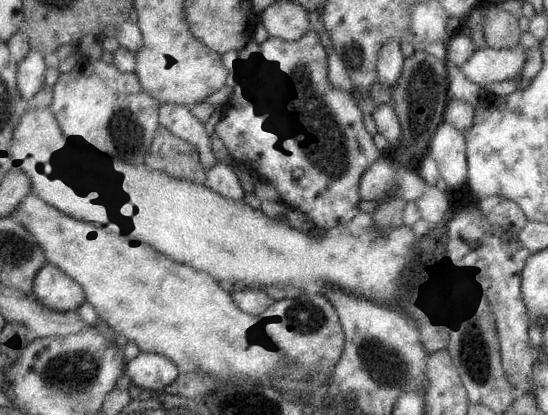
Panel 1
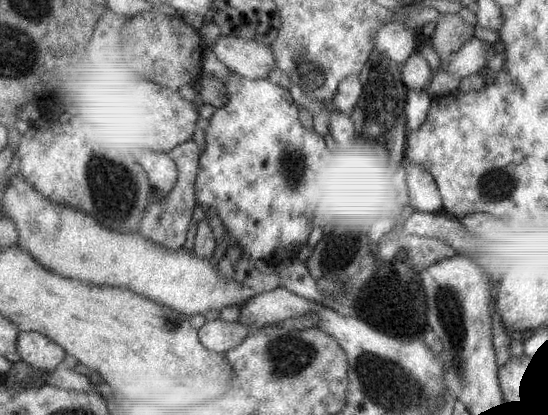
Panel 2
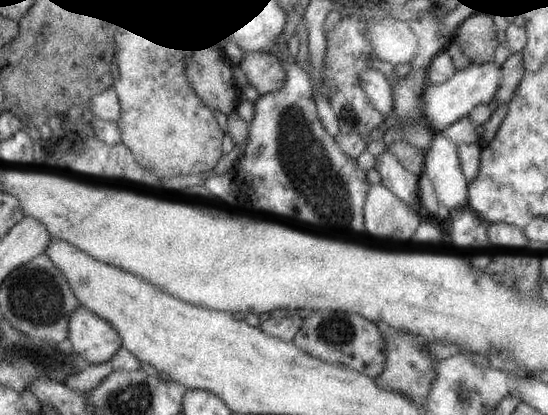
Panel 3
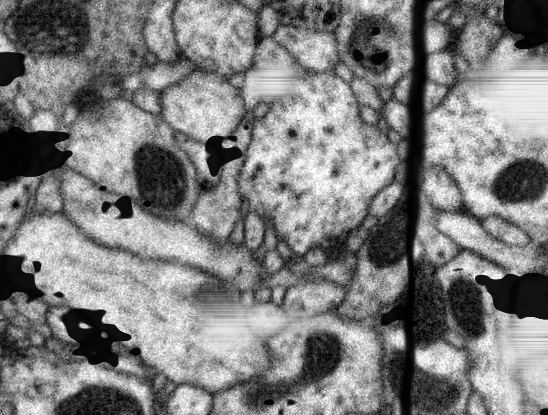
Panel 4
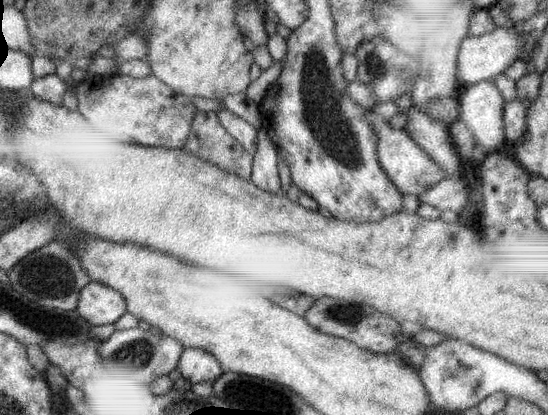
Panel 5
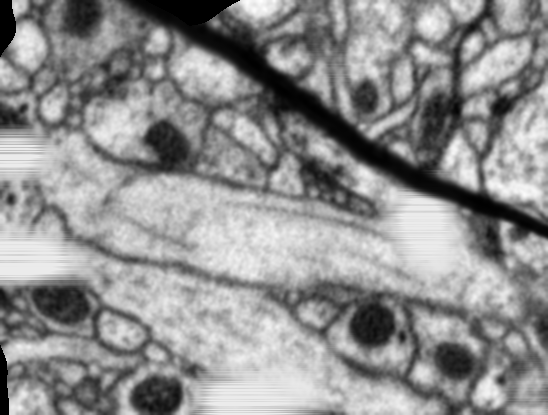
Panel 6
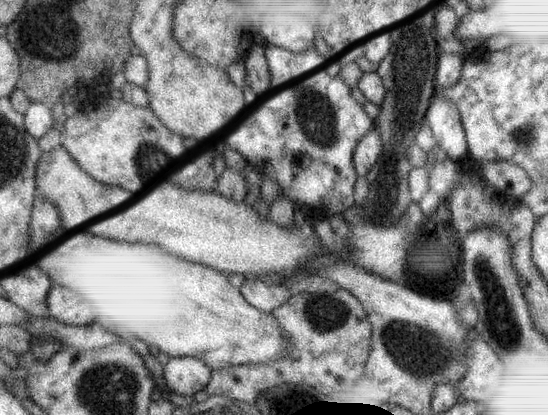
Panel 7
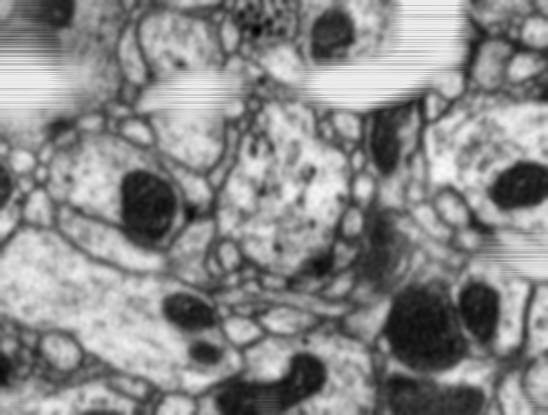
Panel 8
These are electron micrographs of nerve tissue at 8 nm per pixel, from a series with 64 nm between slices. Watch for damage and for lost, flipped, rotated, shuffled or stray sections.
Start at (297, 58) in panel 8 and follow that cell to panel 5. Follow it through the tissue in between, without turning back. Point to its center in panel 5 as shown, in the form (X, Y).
(290, 5)

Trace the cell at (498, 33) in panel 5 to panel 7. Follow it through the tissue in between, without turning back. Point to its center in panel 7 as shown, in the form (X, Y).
(479, 26)

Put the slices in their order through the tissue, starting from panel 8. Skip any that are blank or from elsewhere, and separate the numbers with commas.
8, 4, 2, 7, 1, 6, 3, 5

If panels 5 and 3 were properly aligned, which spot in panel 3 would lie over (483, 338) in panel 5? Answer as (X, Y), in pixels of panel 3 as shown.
(483, 349)

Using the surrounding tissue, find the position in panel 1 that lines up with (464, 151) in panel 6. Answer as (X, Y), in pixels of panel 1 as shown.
(452, 133)

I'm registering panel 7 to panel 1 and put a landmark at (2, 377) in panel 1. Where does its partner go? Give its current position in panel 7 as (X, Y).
(43, 393)

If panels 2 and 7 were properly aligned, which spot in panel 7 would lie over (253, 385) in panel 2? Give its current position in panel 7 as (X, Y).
(290, 344)

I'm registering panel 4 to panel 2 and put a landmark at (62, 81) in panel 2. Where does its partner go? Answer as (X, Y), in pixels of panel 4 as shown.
(110, 61)

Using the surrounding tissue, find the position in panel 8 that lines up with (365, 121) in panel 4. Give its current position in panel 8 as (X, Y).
(320, 133)

